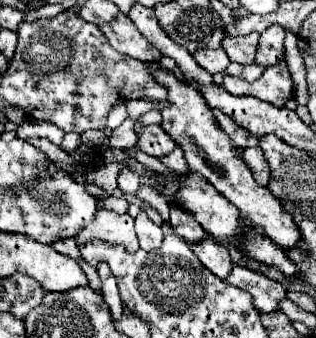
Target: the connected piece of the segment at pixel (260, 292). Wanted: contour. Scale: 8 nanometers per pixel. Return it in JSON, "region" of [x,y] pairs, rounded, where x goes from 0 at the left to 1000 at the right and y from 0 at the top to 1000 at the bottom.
{"region":[[[741,784],[741,796],[728,802],[715,831],[741,849],[785,861],[797,873],[804,908],[816,908],[835,926],[873,920],[880,891],[905,879],[905,855],[880,831],[867,831],[867,825],[829,814],[829,808],[791,802],[766,784]]]}

